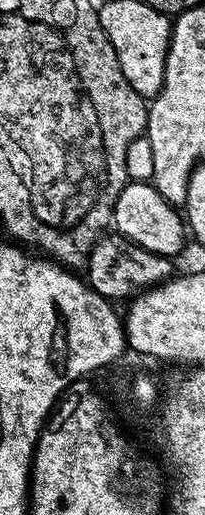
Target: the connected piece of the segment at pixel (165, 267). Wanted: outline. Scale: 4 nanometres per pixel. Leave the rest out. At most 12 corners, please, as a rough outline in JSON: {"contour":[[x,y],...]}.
{"contour":[[121,235],[89,255],[88,284],[125,302],[175,276],[175,262]]}

